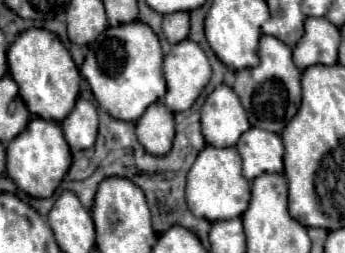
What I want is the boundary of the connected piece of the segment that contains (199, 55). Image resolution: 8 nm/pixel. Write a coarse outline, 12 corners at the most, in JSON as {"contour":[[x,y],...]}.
{"contour":[[195,41],[165,55],[165,103],[187,111],[211,79]]}

